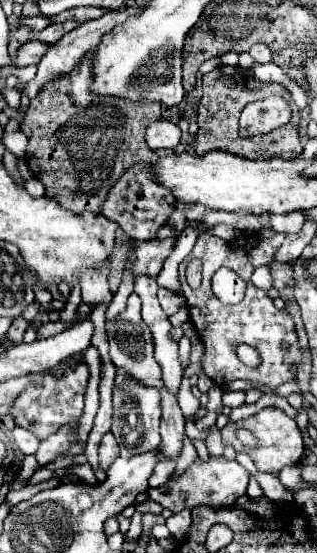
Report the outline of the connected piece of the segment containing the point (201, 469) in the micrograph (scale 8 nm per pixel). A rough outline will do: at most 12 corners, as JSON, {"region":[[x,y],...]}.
{"region":[[196,460],[150,498],[174,514],[234,508],[250,474],[238,462]]}

